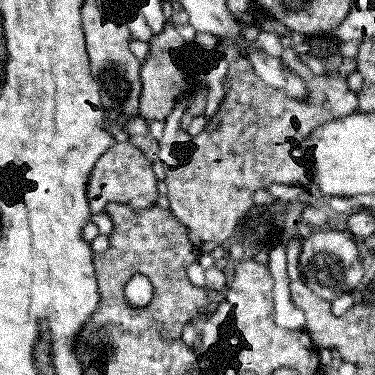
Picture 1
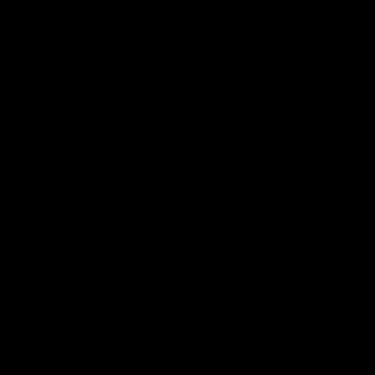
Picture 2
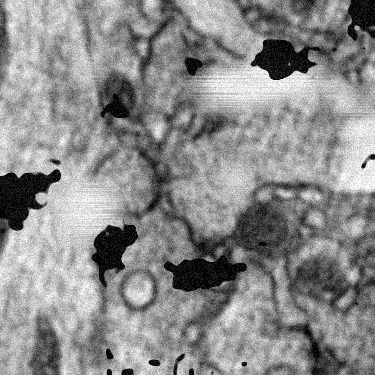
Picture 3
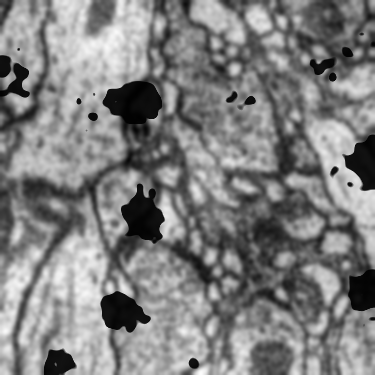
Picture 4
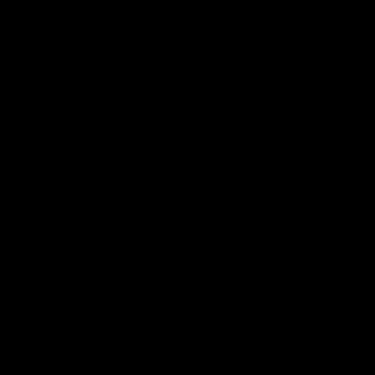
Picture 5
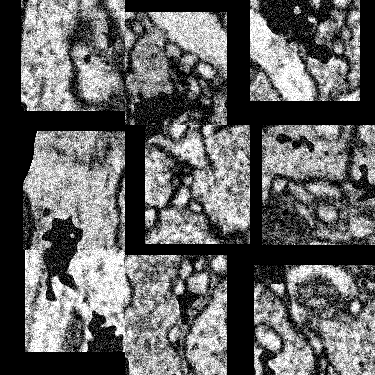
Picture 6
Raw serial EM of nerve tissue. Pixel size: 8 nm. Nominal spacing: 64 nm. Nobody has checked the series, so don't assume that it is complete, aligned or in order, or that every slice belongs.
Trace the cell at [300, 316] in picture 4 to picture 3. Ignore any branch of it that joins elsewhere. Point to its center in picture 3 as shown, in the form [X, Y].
[321, 267]

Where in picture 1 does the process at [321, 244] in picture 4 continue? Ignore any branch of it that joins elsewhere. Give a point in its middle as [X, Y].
[361, 225]

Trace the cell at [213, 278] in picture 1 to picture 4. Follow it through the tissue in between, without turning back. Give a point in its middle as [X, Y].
[229, 284]

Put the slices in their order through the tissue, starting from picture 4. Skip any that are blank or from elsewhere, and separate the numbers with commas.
4, 6, 3, 1

